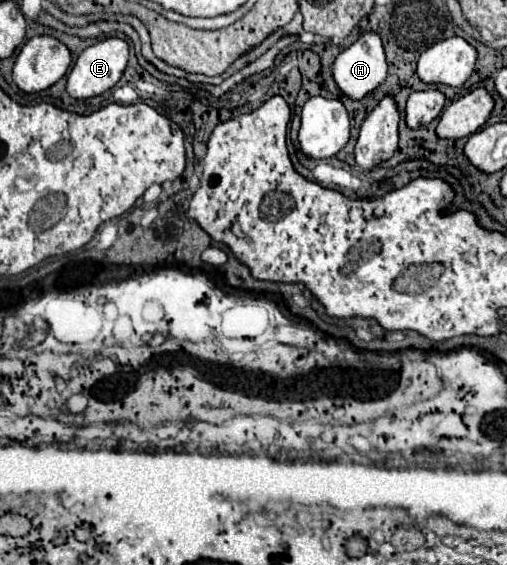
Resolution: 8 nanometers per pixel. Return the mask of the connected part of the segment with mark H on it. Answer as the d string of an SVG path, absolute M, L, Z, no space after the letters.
M372 32L360 34L350 48L338 54L332 66L338 88L350 100L360 100L372 94L386 80L386 70L388 64L380 36Z

